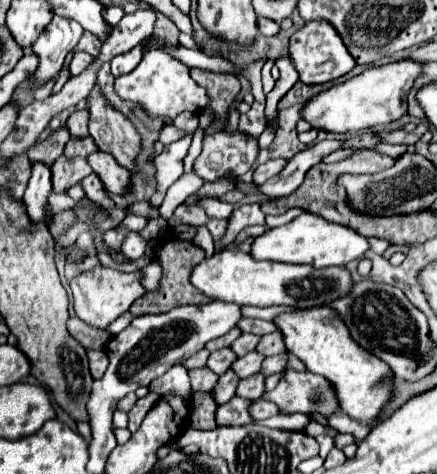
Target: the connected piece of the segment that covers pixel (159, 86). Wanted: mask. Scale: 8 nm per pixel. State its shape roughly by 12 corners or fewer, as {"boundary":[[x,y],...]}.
{"boundary":[[147,52],[115,80],[123,100],[149,118],[203,110],[207,92],[189,66]]}

